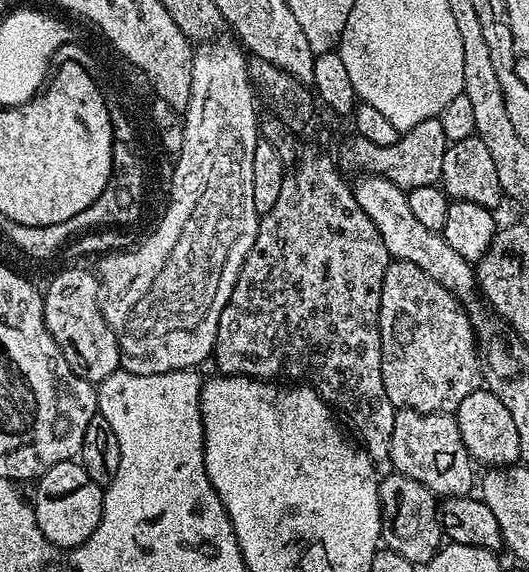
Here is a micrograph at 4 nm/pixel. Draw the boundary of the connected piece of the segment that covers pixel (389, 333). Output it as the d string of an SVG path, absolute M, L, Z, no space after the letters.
M390 259L383 274L383 290L379 302L379 334L381 335L381 369L383 390L394 408L410 408L416 412L456 413L459 402L483 384L483 365L468 312L431 274L423 274L411 262Z

